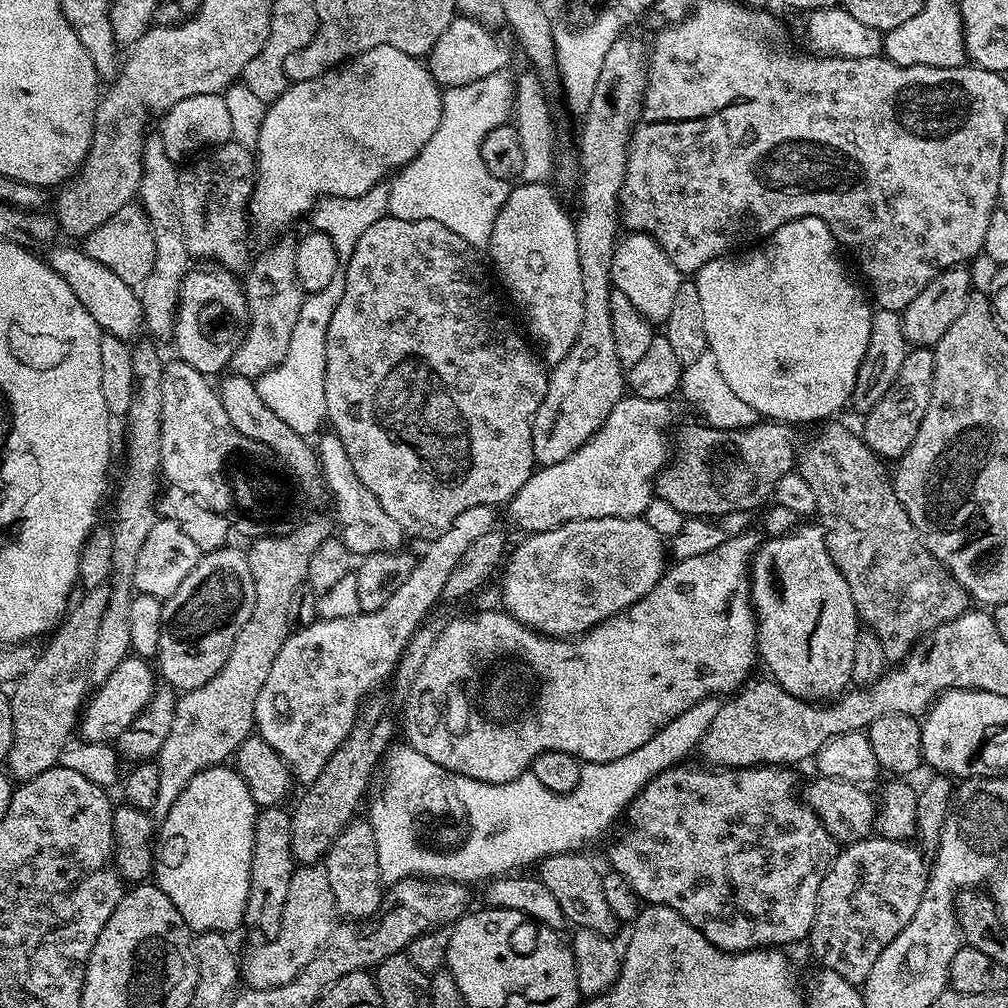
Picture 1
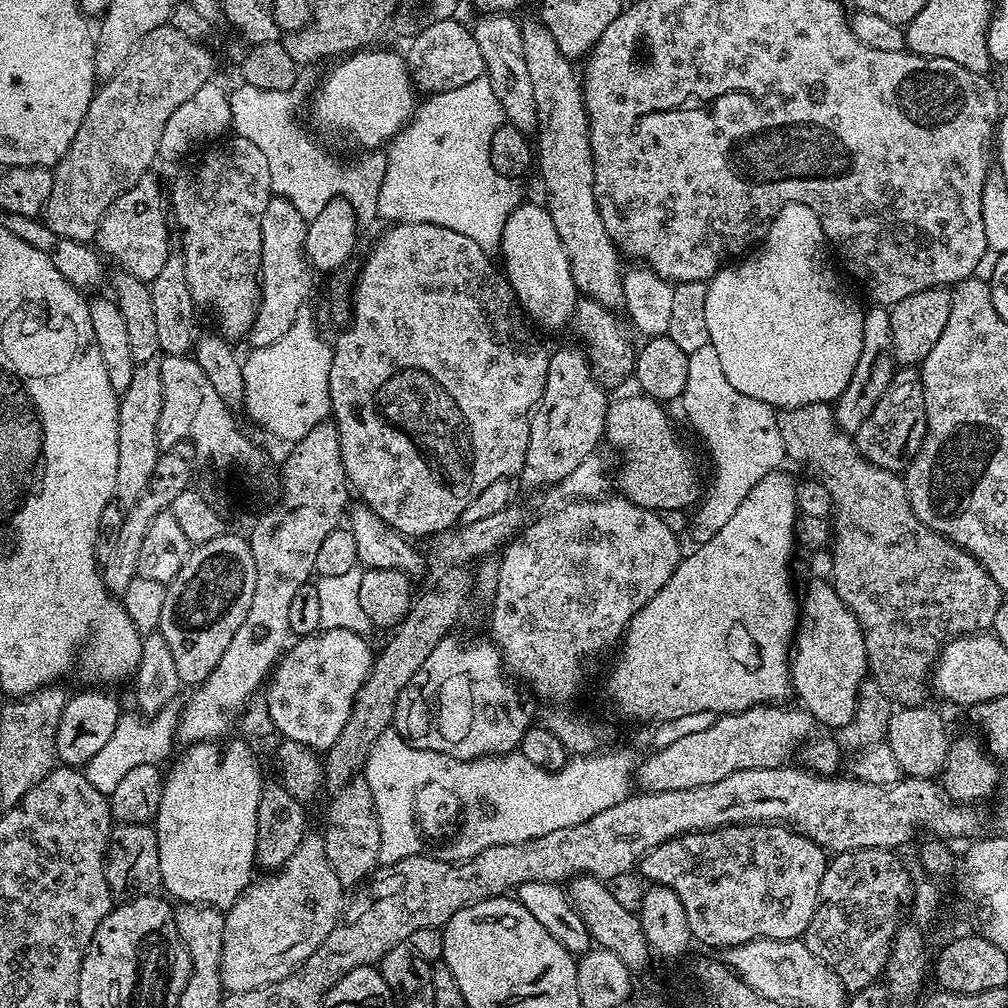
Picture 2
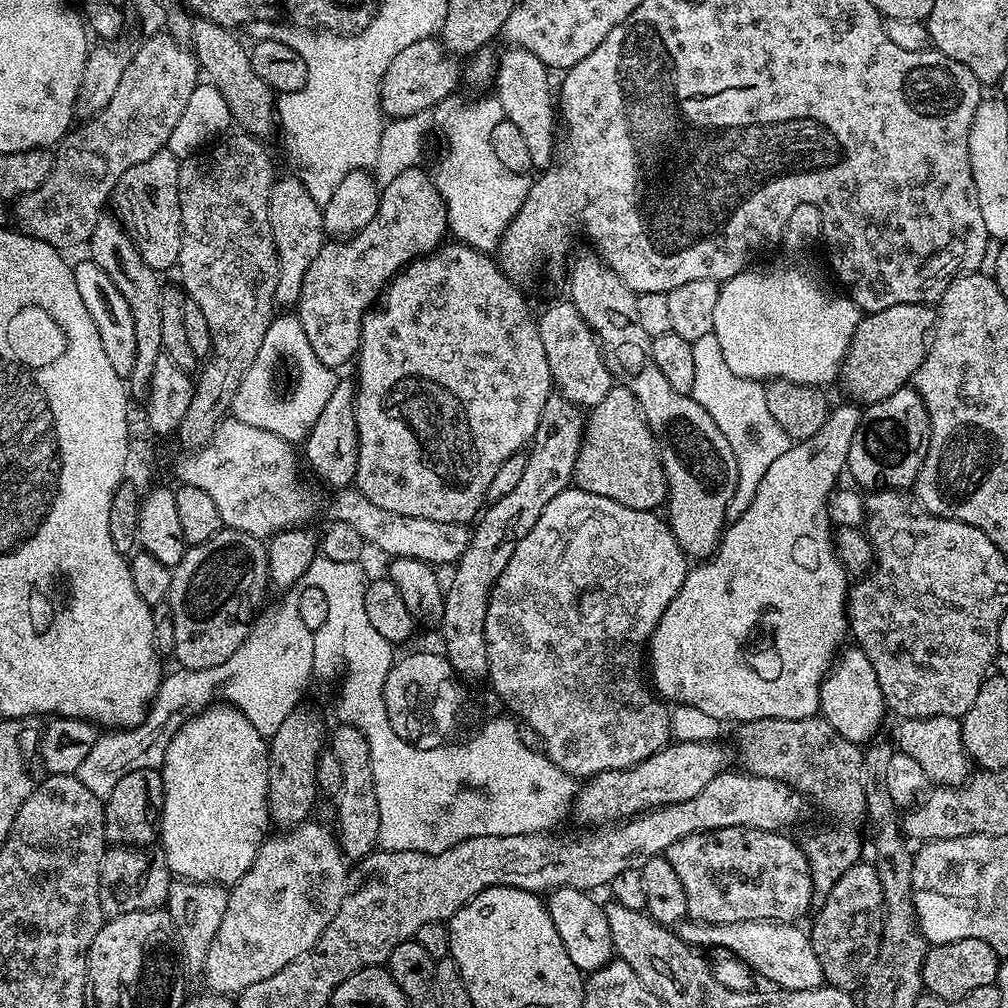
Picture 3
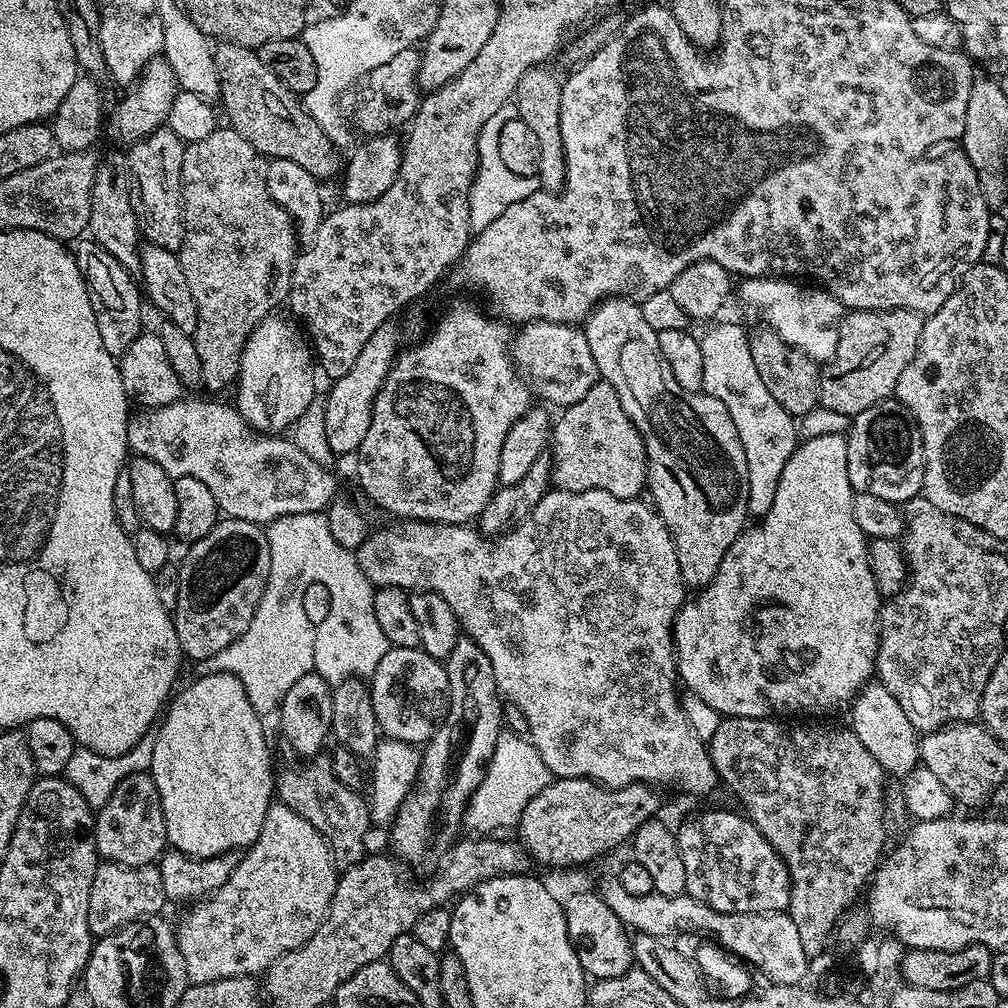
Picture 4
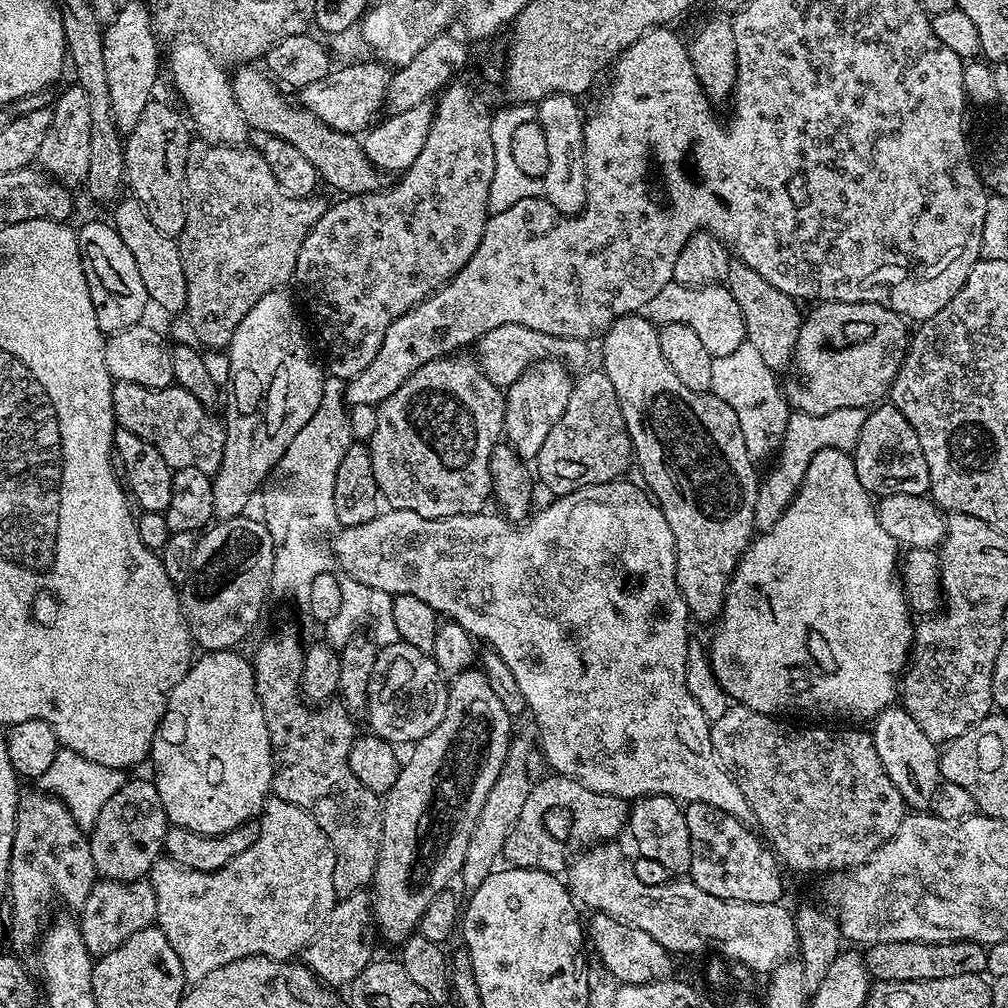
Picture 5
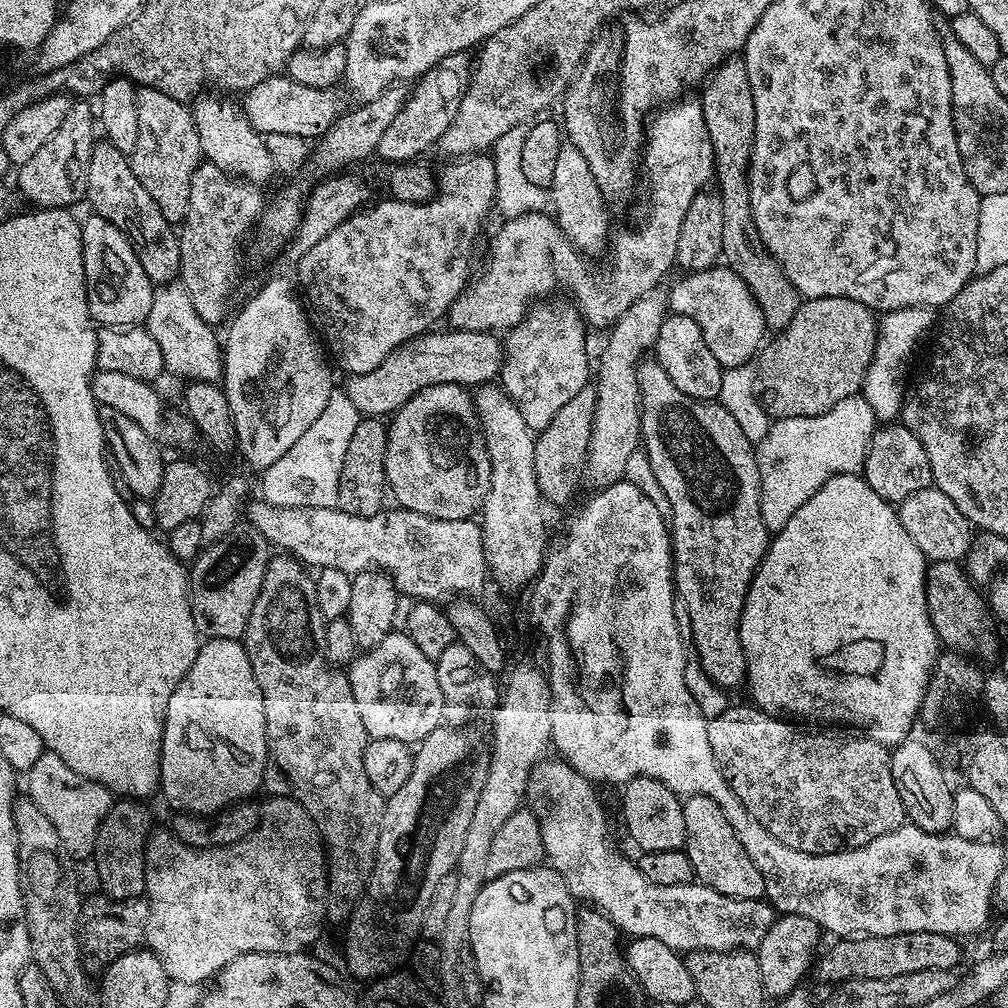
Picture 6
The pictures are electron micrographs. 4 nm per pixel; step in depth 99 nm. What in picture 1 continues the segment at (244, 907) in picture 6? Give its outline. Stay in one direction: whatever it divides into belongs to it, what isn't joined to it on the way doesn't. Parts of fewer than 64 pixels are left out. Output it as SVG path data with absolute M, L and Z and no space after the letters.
M323 863L297 867L290 878L290 894L286 894L286 906L282 910L278 934L264 942L257 952L250 953L245 960L243 957L243 983L249 989L254 989L273 988L290 982L327 942L337 916L334 893L330 891L330 878L326 878Z

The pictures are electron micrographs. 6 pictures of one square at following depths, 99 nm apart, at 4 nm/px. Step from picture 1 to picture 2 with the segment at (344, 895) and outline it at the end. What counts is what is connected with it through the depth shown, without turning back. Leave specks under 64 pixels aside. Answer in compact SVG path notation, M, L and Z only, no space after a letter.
M357 774L335 789L334 796L328 804L322 829L326 858L330 858L330 866L334 866L334 874L338 874L341 884L360 886L377 871L380 864L382 834L378 814L374 810L374 794L370 794L370 786L364 775Z

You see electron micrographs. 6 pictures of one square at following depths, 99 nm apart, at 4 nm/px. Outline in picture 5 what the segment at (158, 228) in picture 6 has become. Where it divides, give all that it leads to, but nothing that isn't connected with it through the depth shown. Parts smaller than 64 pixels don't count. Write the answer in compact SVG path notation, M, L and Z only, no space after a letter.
M135 198L121 199L112 210L111 223L122 238L122 242L126 242L126 250L130 250L134 263L138 265L138 274L142 274L142 286L146 286L149 301L155 307L157 304L164 312L183 313L188 303L186 302L186 270L182 270L179 243L173 237L162 234L162 230L158 230L158 226L150 222L146 210Z

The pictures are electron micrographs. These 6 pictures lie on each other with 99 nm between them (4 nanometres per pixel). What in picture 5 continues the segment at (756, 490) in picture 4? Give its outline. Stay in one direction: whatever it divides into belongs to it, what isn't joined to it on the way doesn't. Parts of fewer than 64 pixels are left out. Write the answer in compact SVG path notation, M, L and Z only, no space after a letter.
M748 343L738 346L738 350L733 350L731 354L715 357L712 361L710 391L712 395L722 398L722 402L726 402L734 414L738 414L738 426L742 426L746 450L756 462L764 459L767 461L779 449L786 434L790 409L784 399L781 381L776 381L776 376L773 368L766 366L766 361L758 355L758 350L754 350L754 346Z

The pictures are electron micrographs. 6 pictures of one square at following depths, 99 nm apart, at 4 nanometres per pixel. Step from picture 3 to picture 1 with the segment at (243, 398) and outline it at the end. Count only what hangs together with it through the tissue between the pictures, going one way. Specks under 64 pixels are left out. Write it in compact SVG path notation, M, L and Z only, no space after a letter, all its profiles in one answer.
M318 290L305 295L302 302L302 310L298 310L298 322L294 322L294 334L290 334L290 346L286 350L286 358L269 372L263 372L256 380L256 389L274 414L290 426L298 435L305 438L311 437L311 432L316 431L320 423L325 423L328 411L326 410L326 326L328 325L328 313L330 311L330 292L329 290Z

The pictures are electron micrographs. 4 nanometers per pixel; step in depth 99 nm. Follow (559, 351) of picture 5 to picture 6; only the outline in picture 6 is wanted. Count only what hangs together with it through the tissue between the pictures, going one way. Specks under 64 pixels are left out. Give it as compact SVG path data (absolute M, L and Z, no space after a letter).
M429 330L423 336L415 336L407 344L401 344L374 370L370 370L366 374L347 377L348 397L361 414L368 418L384 418L389 414L395 414L414 394L418 394L418 390L422 390L426 386L435 384L479 386L495 381L499 377L500 368L504 365L504 345L499 335L491 332L436 331L440 330Z

